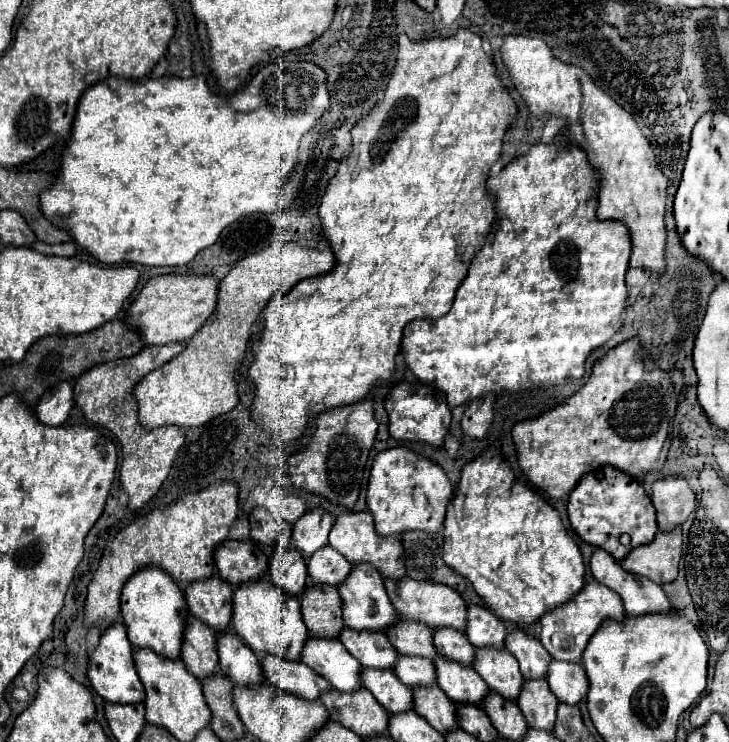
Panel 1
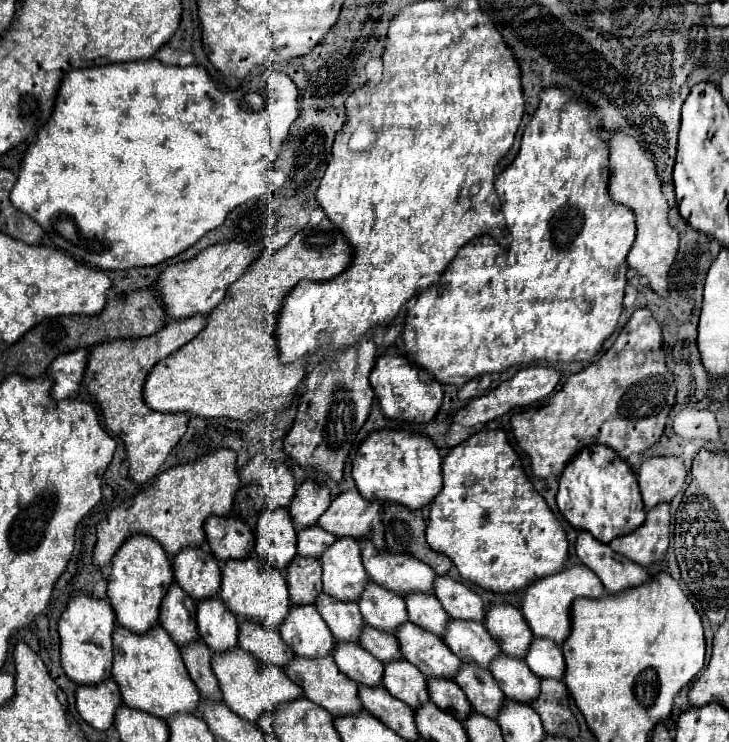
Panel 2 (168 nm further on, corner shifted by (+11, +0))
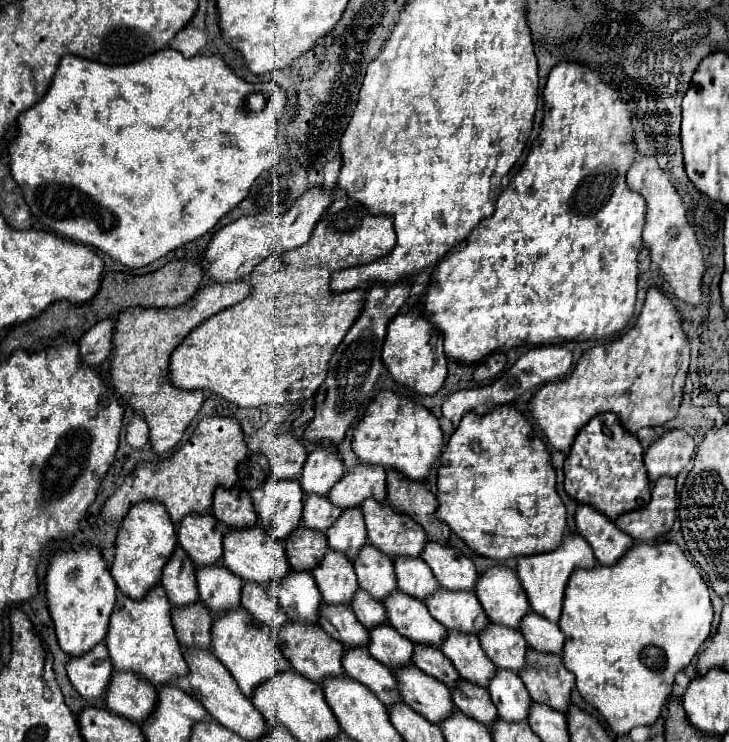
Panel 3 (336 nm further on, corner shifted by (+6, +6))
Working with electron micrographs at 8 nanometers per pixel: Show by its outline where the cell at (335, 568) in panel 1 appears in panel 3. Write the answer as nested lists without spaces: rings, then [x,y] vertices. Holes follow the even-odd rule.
[[[305,496],[303,524],[307,528],[325,532],[339,516],[341,516],[341,508],[333,508],[327,496]]]

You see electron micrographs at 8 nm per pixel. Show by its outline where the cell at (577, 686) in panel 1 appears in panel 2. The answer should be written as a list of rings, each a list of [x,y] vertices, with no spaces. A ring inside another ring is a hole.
[[[534,638],[532,646],[526,654],[526,664],[528,668],[542,680],[562,680],[564,678],[564,654],[562,648],[556,646],[552,640],[544,640],[544,638]]]

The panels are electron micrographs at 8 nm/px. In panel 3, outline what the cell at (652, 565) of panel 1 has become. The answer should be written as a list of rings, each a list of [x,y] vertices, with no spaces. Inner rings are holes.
[[[661,476],[653,482],[653,494],[647,506],[637,508],[625,516],[619,516],[615,524],[627,532],[633,540],[653,542],[667,534],[675,522],[677,498],[675,498],[675,478]]]

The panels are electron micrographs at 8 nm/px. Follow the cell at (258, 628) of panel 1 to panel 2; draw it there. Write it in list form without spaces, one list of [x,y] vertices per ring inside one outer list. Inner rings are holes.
[[[248,556],[244,560],[228,560],[222,566],[222,586],[218,596],[224,606],[238,618],[238,622],[250,620],[272,630],[280,630],[284,618],[290,612],[288,584],[284,572],[276,570],[274,566],[268,566],[268,562],[258,556]]]

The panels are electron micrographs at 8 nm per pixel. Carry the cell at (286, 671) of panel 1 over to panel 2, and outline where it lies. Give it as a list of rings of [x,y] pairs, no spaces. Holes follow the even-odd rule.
[[[252,622],[240,624],[238,646],[250,652],[254,658],[266,664],[274,664],[278,668],[284,668],[294,660],[292,650],[288,650],[276,630],[268,630],[266,626],[254,626]]]

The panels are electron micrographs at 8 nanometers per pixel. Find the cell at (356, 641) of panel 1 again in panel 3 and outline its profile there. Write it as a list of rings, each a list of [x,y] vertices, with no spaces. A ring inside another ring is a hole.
[[[327,550],[325,560],[311,572],[323,600],[329,604],[351,604],[351,598],[357,590],[357,576],[353,570],[353,562],[345,560],[341,552]]]

